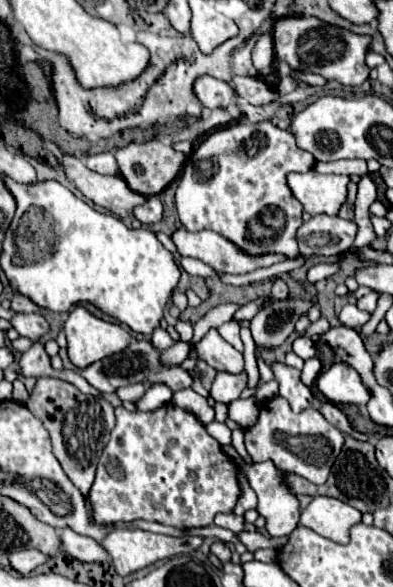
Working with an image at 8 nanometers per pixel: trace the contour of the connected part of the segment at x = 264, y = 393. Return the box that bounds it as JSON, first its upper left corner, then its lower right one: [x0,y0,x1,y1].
[255,381,279,403]

